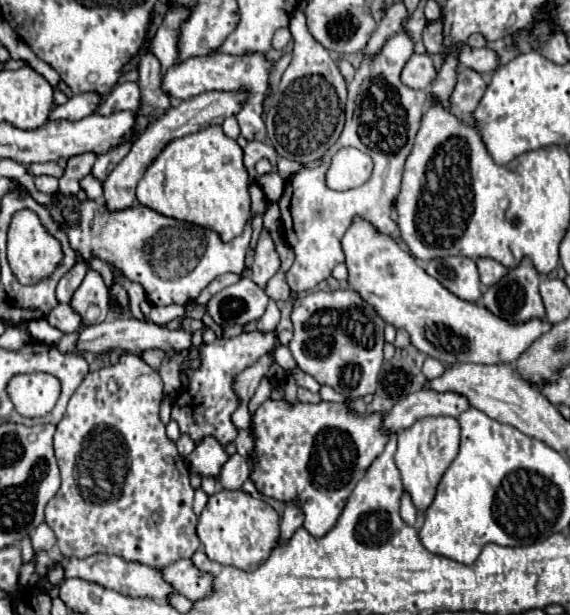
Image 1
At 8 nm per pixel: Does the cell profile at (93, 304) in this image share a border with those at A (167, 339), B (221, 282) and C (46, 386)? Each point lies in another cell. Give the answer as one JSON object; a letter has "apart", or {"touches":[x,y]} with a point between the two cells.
{"A":{"touches":[97,323]},"B":"apart","C":"apart"}

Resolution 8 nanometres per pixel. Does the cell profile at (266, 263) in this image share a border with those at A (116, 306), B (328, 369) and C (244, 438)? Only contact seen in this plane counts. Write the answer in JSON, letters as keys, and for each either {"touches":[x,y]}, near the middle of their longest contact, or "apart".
{"A":"apart","B":{"touches":[277,270]},"C":"apart"}

